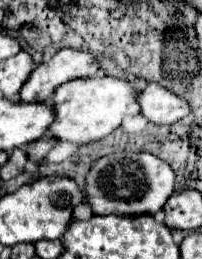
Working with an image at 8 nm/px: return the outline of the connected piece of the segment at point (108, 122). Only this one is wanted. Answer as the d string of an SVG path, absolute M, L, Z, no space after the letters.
M94 76L88 80L72 80L56 88L50 104L56 112L54 122L48 132L58 142L74 142L88 144L106 138L112 130L120 126L126 116L138 114L138 102L134 100L138 92L134 92L132 84L126 80L118 80L112 76Z

